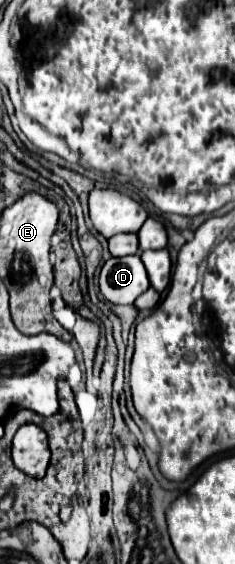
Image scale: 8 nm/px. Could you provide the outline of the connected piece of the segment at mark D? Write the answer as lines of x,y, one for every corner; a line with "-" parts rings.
111,257
101,267
99,289
111,305
133,305
135,299
151,287
141,257

